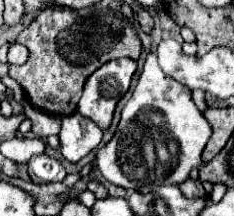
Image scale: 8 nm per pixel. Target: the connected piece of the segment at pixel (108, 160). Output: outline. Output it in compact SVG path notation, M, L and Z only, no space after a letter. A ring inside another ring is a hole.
M149 53L113 139L97 153L97 169L113 185L153 193L161 185L183 183L189 171L201 165L201 151L209 137L211 127L191 101L191 91L167 77L157 65L157 53Z

